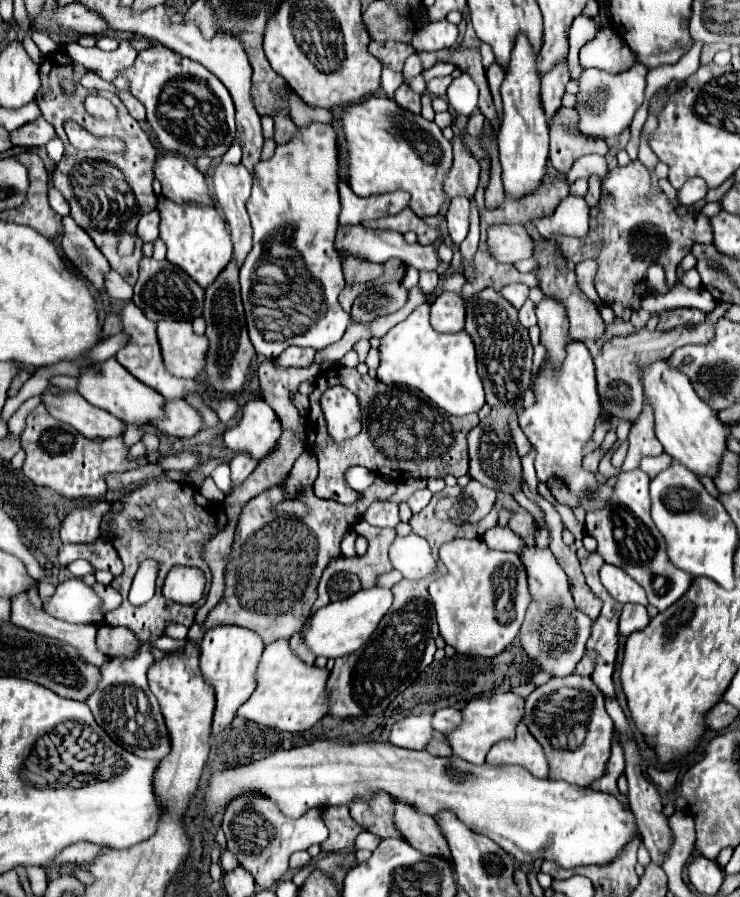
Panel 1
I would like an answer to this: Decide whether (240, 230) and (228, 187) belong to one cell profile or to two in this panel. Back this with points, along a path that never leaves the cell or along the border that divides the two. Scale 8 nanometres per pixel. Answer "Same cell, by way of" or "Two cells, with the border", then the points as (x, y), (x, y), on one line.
Same cell, by way of (233, 208)

